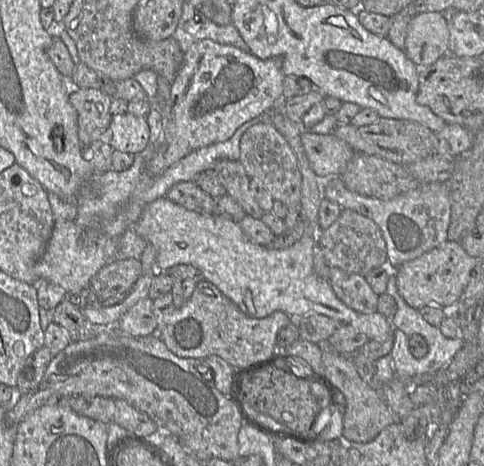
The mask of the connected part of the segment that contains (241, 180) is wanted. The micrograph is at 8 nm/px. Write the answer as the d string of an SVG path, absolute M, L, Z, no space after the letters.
M219 160L213 169L222 181L226 194L232 197L254 219L261 219L265 212L258 205L249 189L250 178L239 160Z

